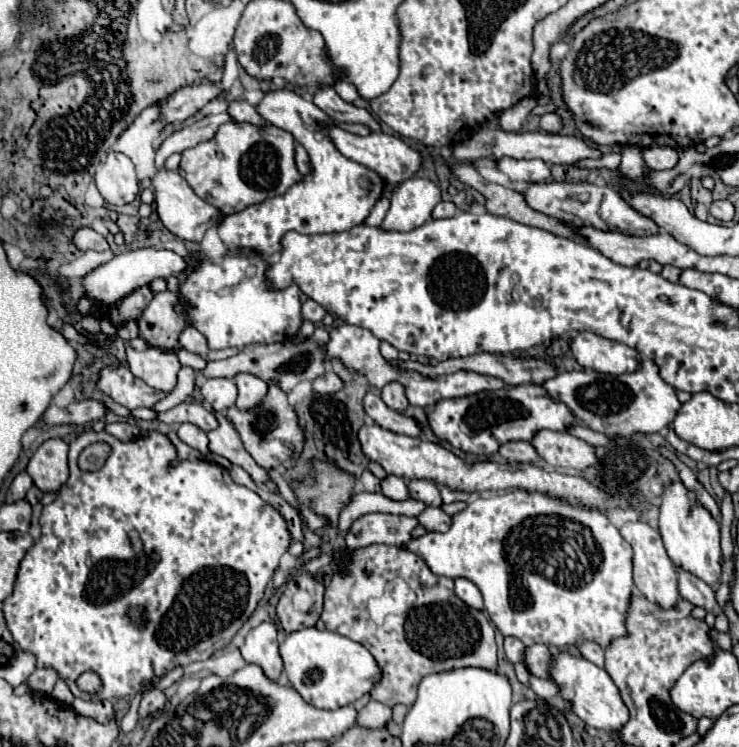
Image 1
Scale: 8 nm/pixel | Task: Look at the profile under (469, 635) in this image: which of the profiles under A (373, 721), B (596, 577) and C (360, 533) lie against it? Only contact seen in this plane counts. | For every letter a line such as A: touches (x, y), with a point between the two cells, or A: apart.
A: touches (381, 703)
B: touches (428, 565)
C: touches (376, 543)

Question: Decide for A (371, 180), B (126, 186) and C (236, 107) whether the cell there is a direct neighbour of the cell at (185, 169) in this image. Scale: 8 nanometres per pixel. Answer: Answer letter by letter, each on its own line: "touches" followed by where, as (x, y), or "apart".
A: touches (264, 200)
B: apart
C: touches (249, 123)

